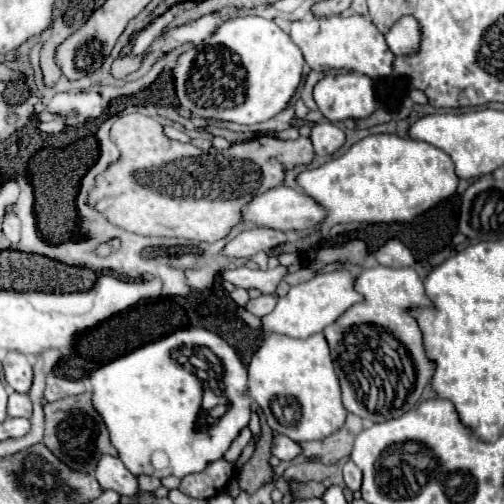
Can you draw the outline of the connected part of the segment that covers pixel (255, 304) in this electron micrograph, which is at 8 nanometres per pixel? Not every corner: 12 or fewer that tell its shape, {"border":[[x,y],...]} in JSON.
{"border":[[276,295],[250,299],[246,309],[264,317],[276,307]]}

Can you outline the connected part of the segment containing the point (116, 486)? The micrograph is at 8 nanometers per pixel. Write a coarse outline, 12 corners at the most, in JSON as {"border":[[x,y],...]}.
{"border":[[104,455],[94,477],[102,489],[134,499],[138,477],[118,457]]}

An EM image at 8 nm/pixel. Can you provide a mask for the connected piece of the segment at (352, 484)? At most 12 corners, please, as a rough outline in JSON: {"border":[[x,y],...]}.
{"border":[[352,461],[344,465],[344,483],[350,491],[362,485],[362,471]]}

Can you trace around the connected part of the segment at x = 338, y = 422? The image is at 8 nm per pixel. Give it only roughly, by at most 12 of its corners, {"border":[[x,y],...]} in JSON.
{"border":[[268,333],[248,395],[274,433],[338,433],[342,405],[322,333]]}

